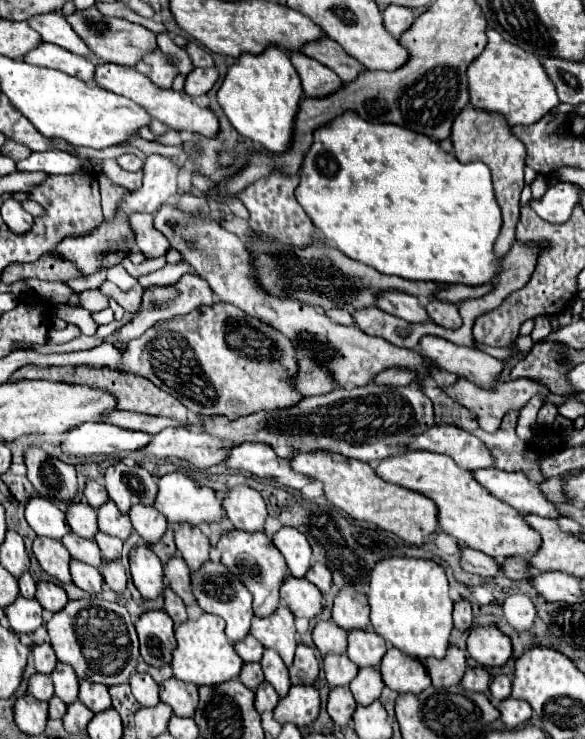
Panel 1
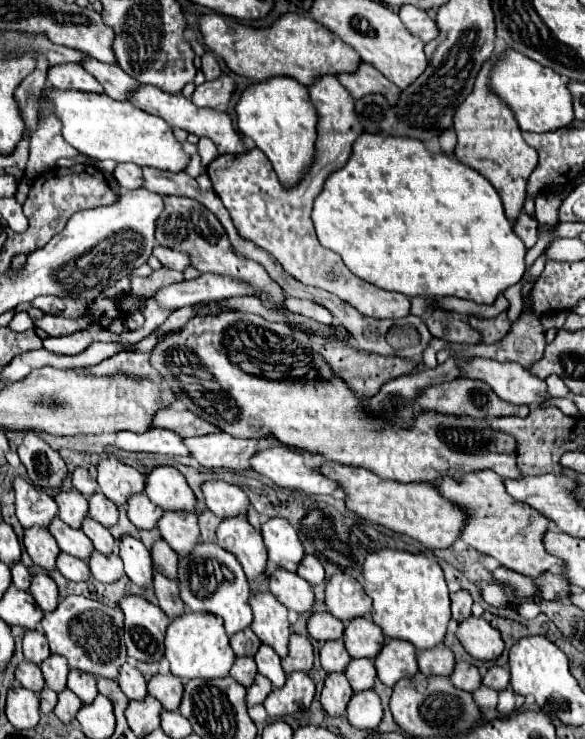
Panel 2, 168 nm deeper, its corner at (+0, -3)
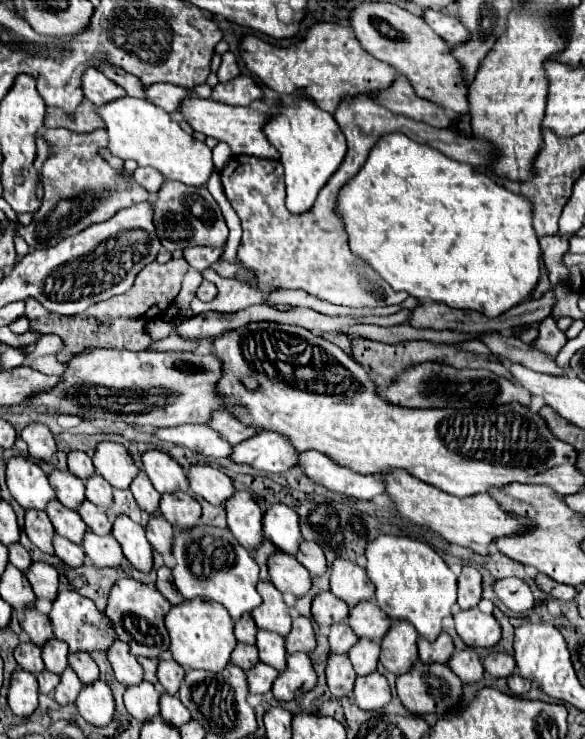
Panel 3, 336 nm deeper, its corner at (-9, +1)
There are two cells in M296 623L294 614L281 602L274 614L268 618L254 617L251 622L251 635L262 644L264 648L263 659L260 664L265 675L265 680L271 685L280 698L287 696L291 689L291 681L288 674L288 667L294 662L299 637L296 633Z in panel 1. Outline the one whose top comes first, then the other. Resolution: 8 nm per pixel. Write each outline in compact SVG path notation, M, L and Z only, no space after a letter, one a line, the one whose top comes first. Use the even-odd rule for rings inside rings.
M281 602L274 614L268 618L253 618L251 635L264 649L275 650L285 666L291 667L299 643L295 626L294 614L284 602Z
M264 649L263 659L260 662L265 680L271 685L280 698L287 696L291 689L288 667L275 650Z

